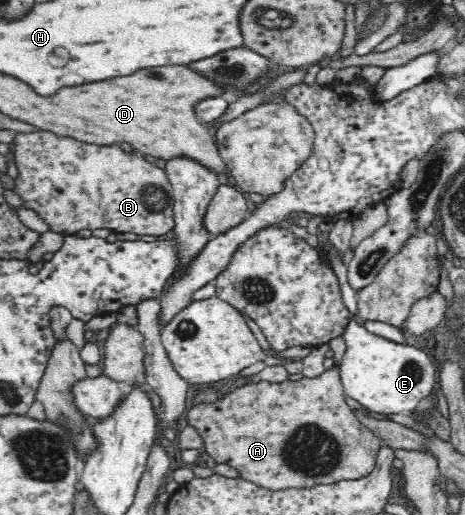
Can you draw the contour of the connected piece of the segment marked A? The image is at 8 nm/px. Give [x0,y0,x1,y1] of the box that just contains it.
[186,365,384,489]

